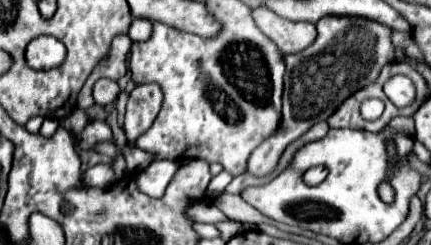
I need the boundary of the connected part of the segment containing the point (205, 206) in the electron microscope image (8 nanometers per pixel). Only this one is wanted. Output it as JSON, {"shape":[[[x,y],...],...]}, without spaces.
{"shape":[[[209,201],[193,203],[191,207],[187,207],[185,215],[187,215],[193,223],[217,223],[217,221],[227,219],[227,217],[225,217],[213,203],[209,203]]]}

